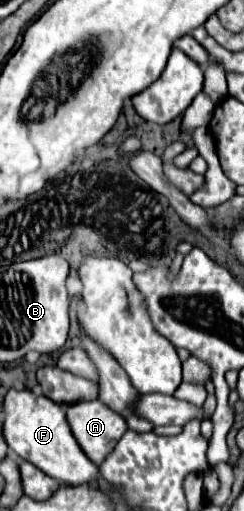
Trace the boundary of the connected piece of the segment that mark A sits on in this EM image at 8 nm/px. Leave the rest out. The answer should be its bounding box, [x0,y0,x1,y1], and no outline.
[67,399,129,465]

